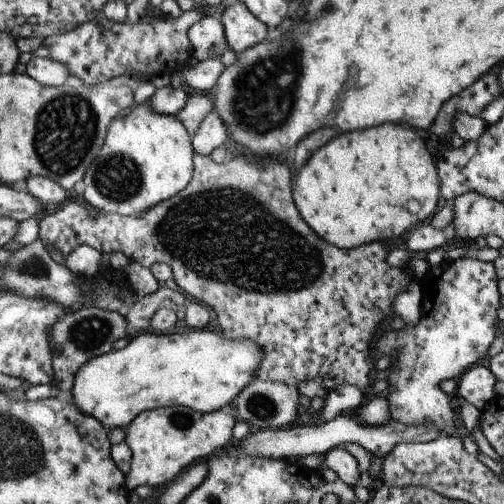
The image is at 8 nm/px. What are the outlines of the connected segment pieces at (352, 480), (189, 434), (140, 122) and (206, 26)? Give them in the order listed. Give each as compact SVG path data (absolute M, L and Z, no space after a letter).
M344 446L329 449L323 455L324 460L322 460L318 471L322 471L323 468L331 469L338 474L338 478L344 484L351 487L357 486L361 475L360 464Z
M176 405L158 407L141 412L127 427L125 442L132 450L130 472L126 474L126 484L130 490L138 486L162 486L172 482L196 460L208 458L217 451L224 451L226 440L232 440L234 416L220 409L211 413L201 413L193 408Z
M149 99L142 104L133 104L130 113L112 120L105 136L105 144L101 148L102 156L97 156L98 160L94 159L83 180L86 184L84 199L104 213L137 217L163 200L176 196L193 180L192 134L185 128L180 117L154 112L154 108L148 102Z
M204 15L189 28L193 57L198 61L220 58L229 48L220 17Z

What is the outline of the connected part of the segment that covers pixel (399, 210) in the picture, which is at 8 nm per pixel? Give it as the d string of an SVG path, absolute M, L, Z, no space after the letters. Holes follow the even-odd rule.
M382 124L378 128L366 128L366 130L358 130L358 132L348 132L348 134L340 134L334 140L330 140L326 146L322 146L320 150L316 150L312 154L312 158L308 160L308 164L304 166L304 170L298 170L296 174L296 188L292 191L293 200L296 202L298 212L304 217L306 224L322 237L322 240L329 241L330 244L338 248L353 249L362 244L370 244L376 240L394 240L398 236L402 236L404 232L408 232L410 228L426 222L426 218L430 218L436 206L438 206L438 198L440 198L440 183L438 182L438 172L436 172L436 164L432 160L432 156L426 146L426 134L412 130L412 128L404 128L398 124ZM410 202L416 202L420 206L420 210L416 214L412 214L408 210Z

